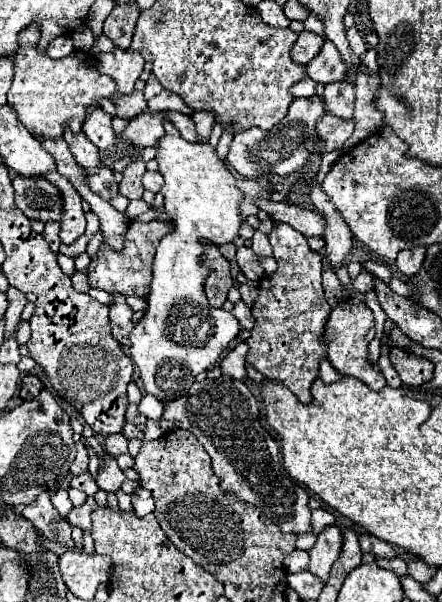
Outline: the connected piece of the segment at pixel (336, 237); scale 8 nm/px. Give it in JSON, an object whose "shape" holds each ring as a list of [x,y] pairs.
{"shape":[[[318,184],[312,186],[310,198],[312,198],[312,204],[316,206],[316,210],[326,218],[326,234],[324,234],[326,252],[324,252],[324,258],[332,268],[340,268],[340,266],[344,266],[344,260],[350,254],[352,232],[346,226],[340,212],[328,200],[328,196],[320,190]]]}

